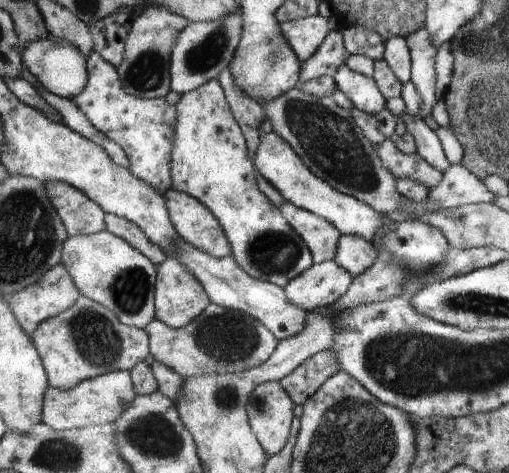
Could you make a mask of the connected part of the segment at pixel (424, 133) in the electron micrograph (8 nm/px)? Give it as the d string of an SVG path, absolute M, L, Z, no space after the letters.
M406 112L399 115L413 138L416 154L428 163L428 166L443 173L451 164L447 162L436 135L425 125L422 118L411 119Z

